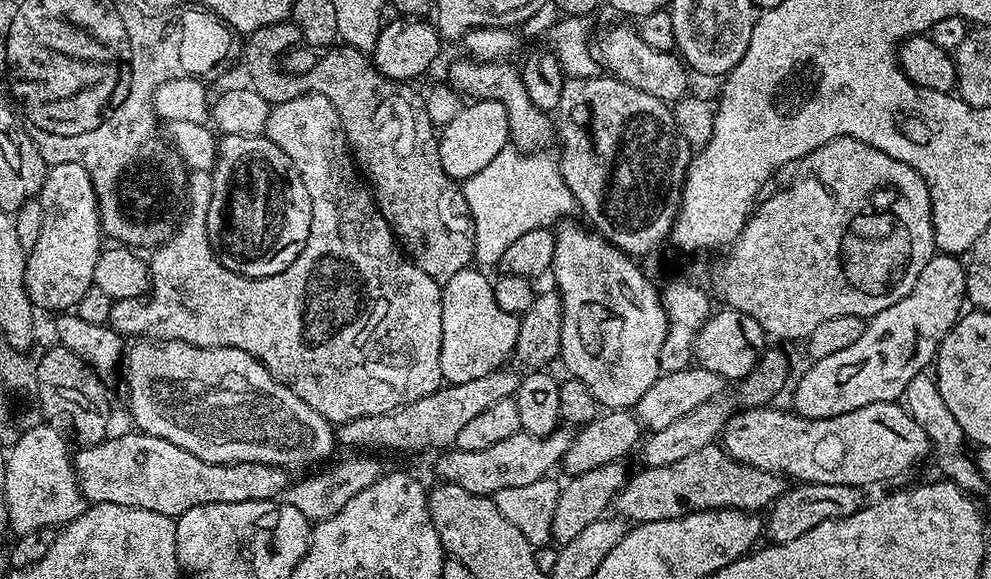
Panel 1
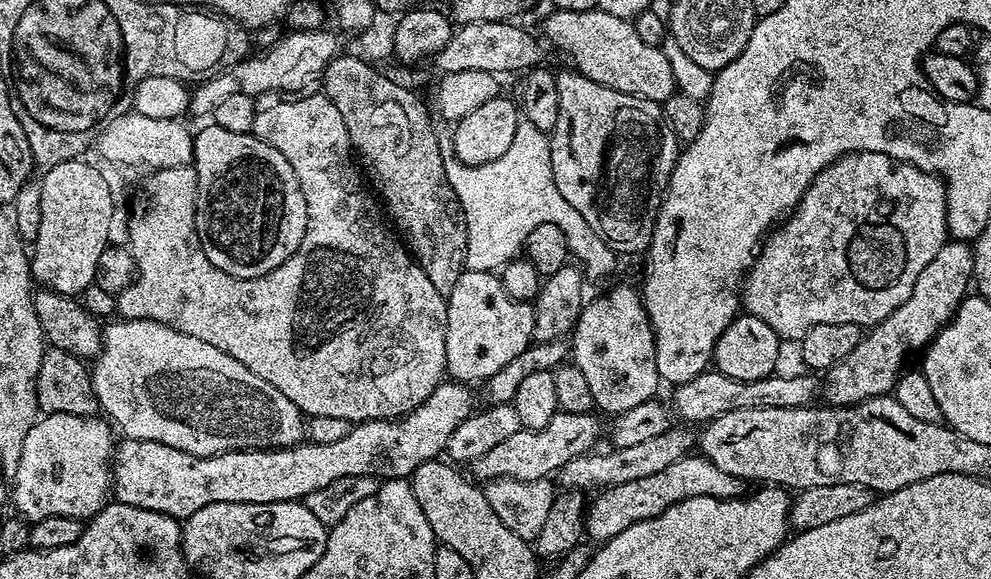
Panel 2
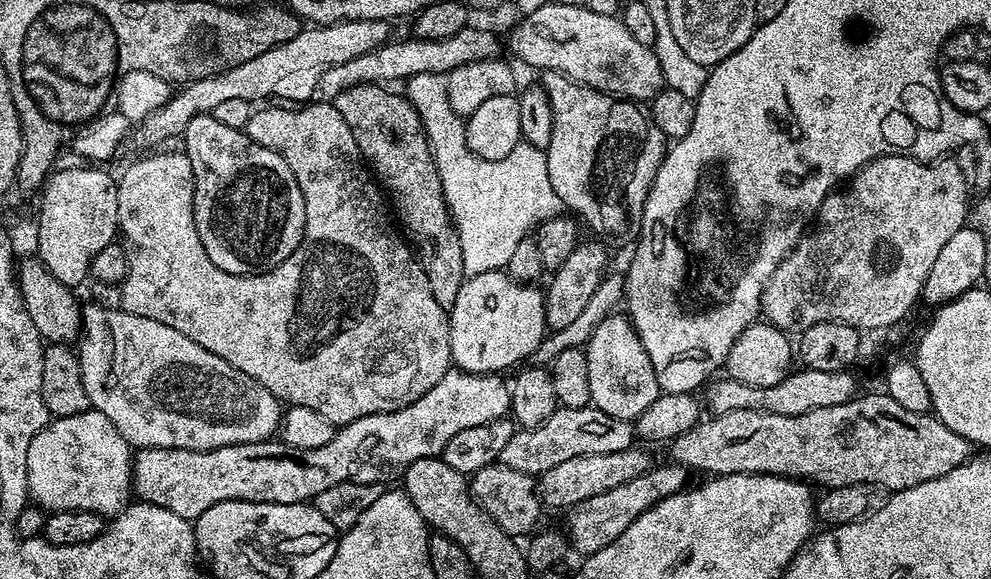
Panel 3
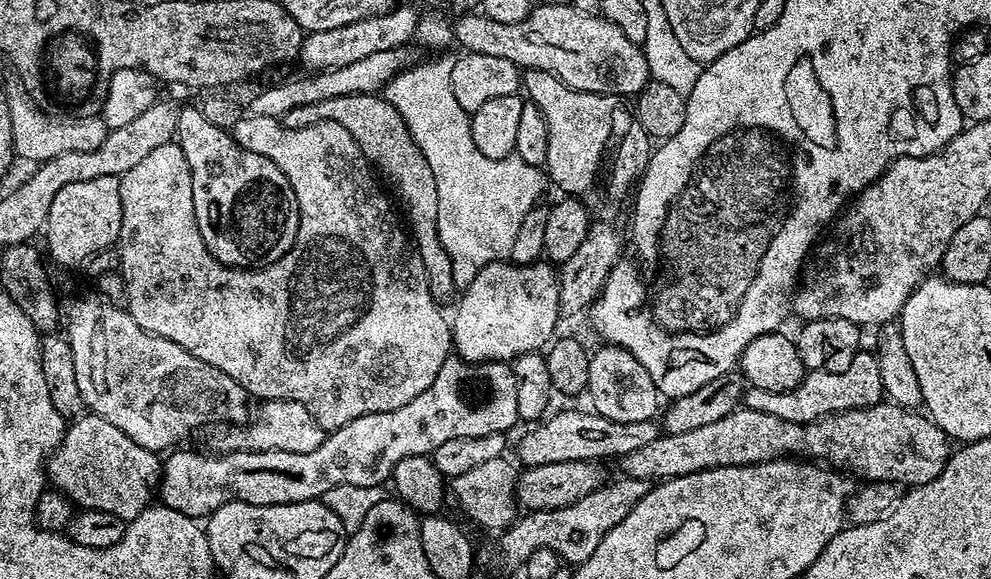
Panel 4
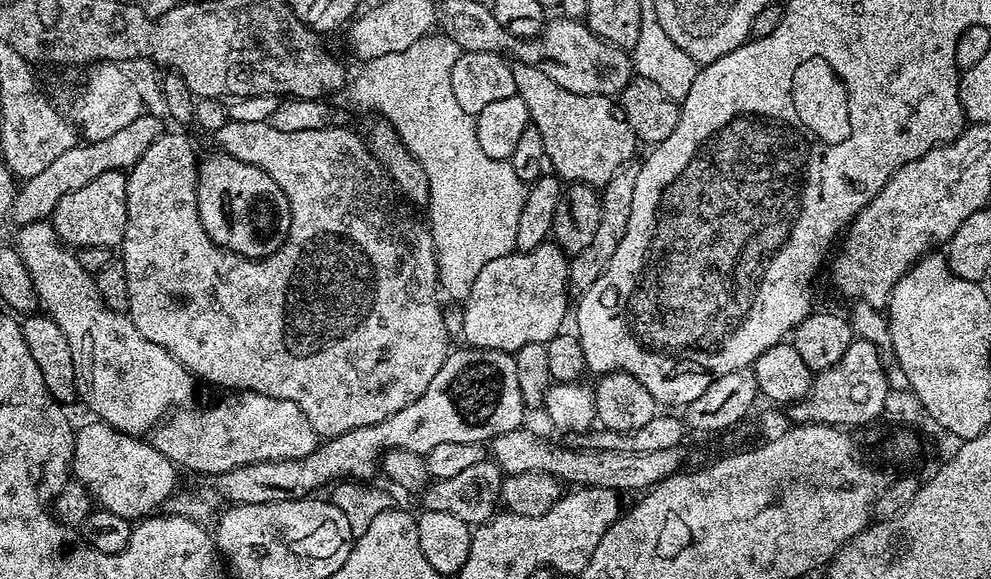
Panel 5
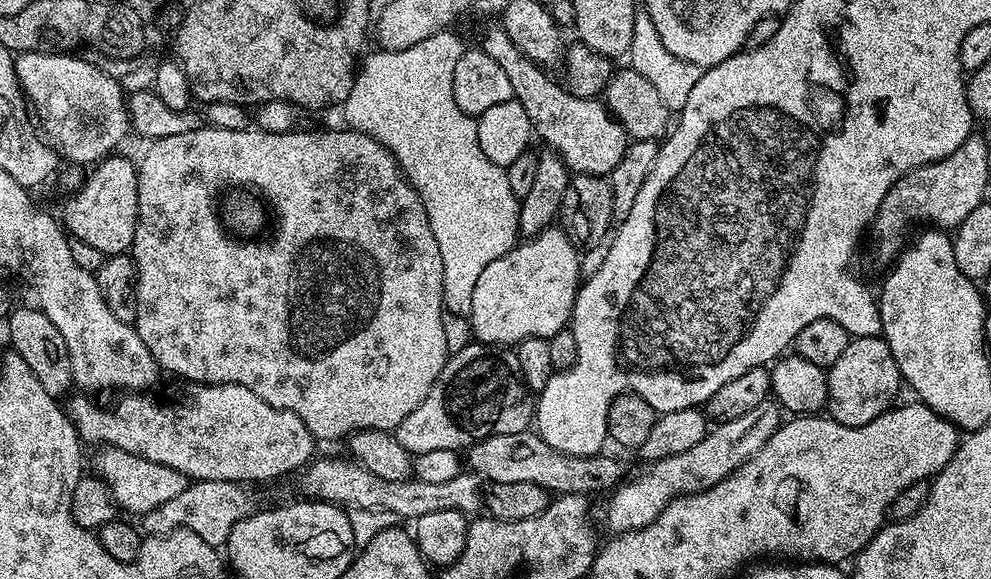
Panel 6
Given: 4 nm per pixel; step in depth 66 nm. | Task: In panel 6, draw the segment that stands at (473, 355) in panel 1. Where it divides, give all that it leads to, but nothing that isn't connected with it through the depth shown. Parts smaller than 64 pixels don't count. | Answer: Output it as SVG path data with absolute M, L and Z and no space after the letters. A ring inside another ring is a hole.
M559 226L543 228L536 236L529 236L523 242L517 243L502 258L494 258L482 275L478 278L478 286L474 286L474 306L470 323L477 341L489 346L509 344L515 346L526 338L542 338L558 334L569 327L572 318L572 307L576 301L576 290L582 283L580 262L582 256L576 245L566 238Z

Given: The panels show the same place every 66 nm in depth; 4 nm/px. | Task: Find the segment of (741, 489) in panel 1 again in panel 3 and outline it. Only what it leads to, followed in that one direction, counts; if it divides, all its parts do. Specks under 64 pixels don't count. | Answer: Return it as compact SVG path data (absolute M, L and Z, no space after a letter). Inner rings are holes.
M675 462L667 463L661 468L653 466L646 474L622 486L614 486L614 490L606 490L606 494L594 494L594 498L586 498L586 502L578 502L572 507L567 513L568 532L566 531L571 547L575 551L577 548L578 551L584 552L583 554L602 550L602 546L610 546L610 542L614 542L614 538L618 538L618 534L622 534L622 530L626 530L630 522L634 522L646 510L650 510L650 506L662 502L662 498L670 498L670 494L683 492L689 483L689 469Z

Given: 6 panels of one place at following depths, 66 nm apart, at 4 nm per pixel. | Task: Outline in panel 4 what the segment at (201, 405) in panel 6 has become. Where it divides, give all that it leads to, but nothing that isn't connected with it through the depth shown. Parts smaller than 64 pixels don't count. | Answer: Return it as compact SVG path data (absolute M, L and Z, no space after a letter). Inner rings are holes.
M265 400L259 405L260 413L253 415L246 424L225 427L212 444L217 453L261 452L262 450L290 450L290 454L310 454L322 446L326 430L318 426L314 414L302 406L302 402L293 400Z

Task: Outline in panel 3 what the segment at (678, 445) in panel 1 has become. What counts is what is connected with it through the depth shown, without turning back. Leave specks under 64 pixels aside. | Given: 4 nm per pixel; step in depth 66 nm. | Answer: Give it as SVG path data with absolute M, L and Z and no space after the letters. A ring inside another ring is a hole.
M633 446L626 450L618 450L610 454L590 454L569 458L568 461L553 466L546 470L538 478L538 491L540 503L545 509L564 508L571 510L578 502L586 502L586 498L594 498L594 494L606 494L606 490L614 490L614 486L622 486L653 467L651 460L639 446Z

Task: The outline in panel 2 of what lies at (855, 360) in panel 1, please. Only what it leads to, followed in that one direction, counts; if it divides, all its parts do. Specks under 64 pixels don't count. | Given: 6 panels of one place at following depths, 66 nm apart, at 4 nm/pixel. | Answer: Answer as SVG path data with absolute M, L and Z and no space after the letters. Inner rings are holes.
M952 240L946 242L942 246L942 250L938 250L938 254L934 254L934 259L926 265L926 270L922 270L922 274L918 274L918 282L914 282L914 290L912 296L906 302L902 302L902 306L898 306L898 310L894 310L894 314L890 314L882 323L875 325L871 329L872 332L865 335L858 342L858 346L854 350L850 350L850 354L846 354L846 358L842 358L842 362L838 362L835 366L827 369L825 380L822 380L822 396L825 396L829 405L837 404L857 404L863 400L869 400L875 396L889 395L895 389L897 380L900 379L905 371L904 363L908 360L911 352L919 353L921 350L927 349L933 338L947 326L960 309L960 303L964 301L965 296L970 292L970 277L974 270L974 254L972 253L972 244L962 240Z

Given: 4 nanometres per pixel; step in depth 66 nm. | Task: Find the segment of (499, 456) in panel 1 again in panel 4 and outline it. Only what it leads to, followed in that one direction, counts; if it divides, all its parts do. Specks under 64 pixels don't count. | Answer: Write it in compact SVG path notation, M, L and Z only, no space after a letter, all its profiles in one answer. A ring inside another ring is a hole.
M560 412L557 416L549 415L539 421L520 440L519 463L524 468L546 466L550 462L574 462L575 460L607 461L607 456L619 458L630 454L630 450L639 450L646 442L654 442L658 435L655 419L646 422L614 422L597 412Z

